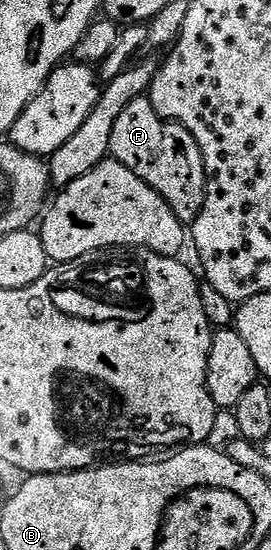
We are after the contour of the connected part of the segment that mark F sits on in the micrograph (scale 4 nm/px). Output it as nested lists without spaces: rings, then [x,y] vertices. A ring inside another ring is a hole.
[[[149,98],[134,99],[126,106],[124,113],[120,113],[120,117],[116,117],[116,125],[112,129],[110,155],[120,165],[132,169],[132,173],[136,173],[136,177],[140,177],[140,181],[152,185],[152,189],[156,189],[156,193],[160,193],[160,197],[164,197],[164,201],[168,201],[172,213],[176,213],[176,217],[180,217],[183,225],[194,224],[204,205],[206,170],[200,153],[200,145],[196,145],[196,141],[188,129],[184,129],[180,124],[171,120],[162,119],[160,113],[156,113]]]

